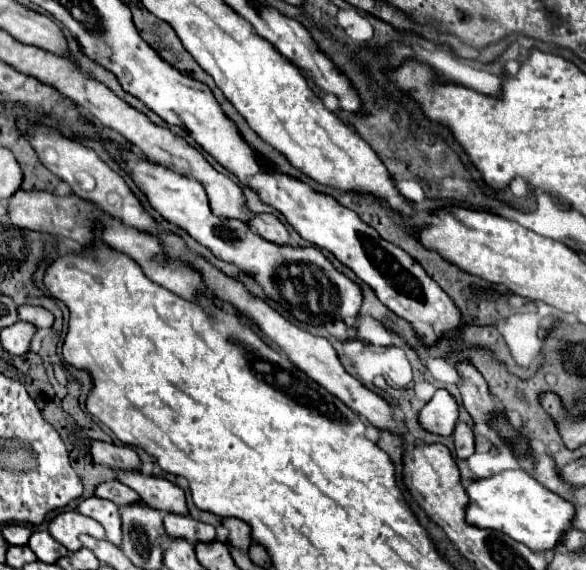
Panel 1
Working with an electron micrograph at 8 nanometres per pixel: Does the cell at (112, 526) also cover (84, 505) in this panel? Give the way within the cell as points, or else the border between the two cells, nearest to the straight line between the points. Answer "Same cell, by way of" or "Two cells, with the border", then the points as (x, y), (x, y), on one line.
Same cell, by way of (97, 506)

